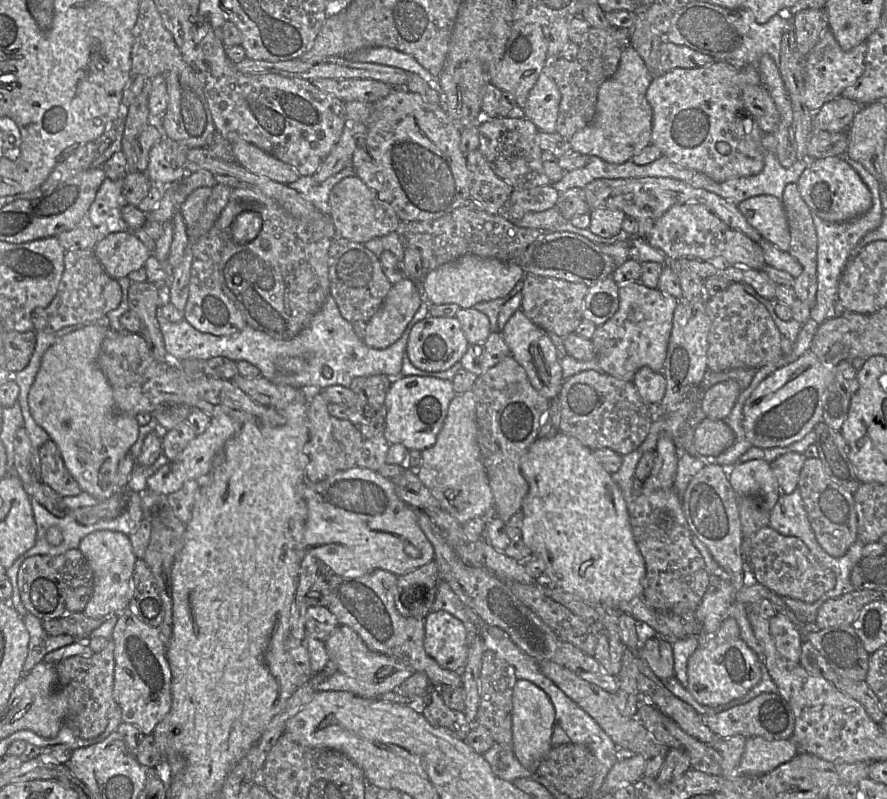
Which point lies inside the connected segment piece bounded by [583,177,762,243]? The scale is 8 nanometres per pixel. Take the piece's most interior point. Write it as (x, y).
(646, 199)

